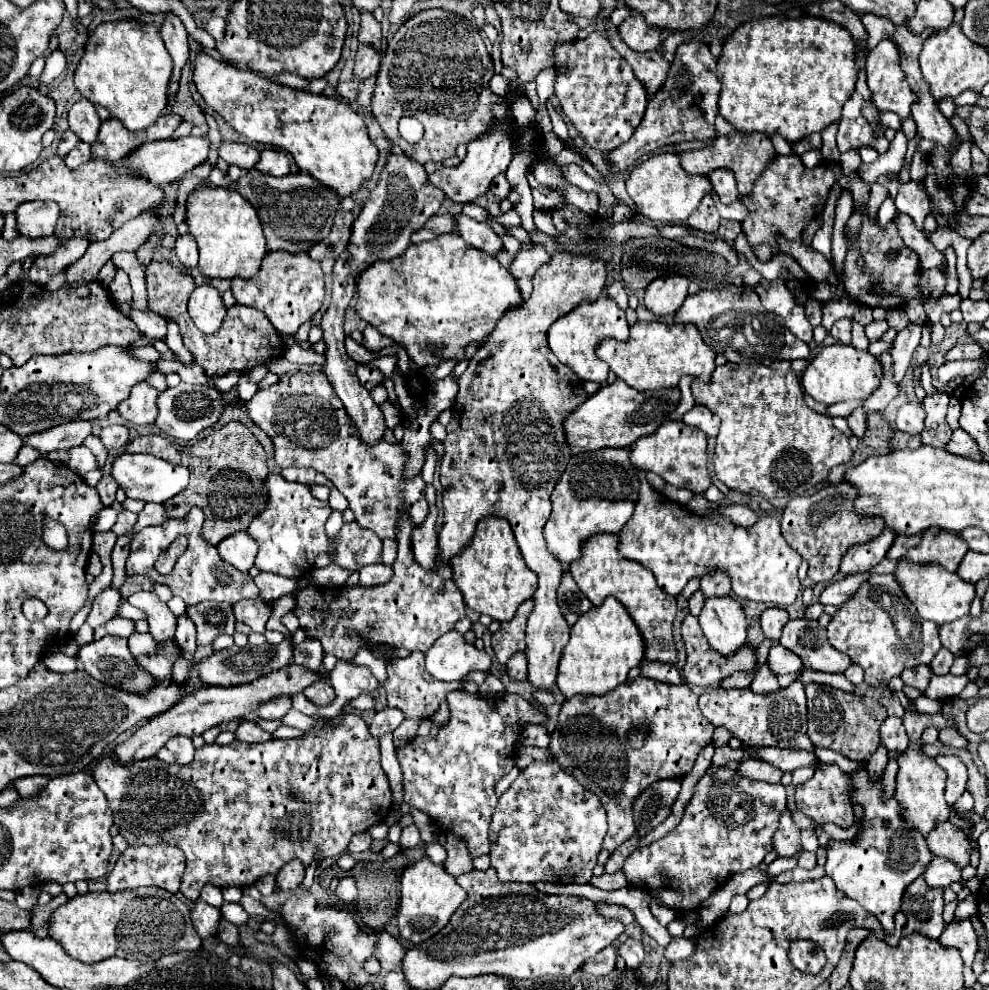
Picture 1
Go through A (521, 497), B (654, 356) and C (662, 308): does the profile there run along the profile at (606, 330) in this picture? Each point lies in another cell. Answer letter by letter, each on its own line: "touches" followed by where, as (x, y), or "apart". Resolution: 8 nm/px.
A: touches (550, 348)
B: touches (613, 339)
C: apart

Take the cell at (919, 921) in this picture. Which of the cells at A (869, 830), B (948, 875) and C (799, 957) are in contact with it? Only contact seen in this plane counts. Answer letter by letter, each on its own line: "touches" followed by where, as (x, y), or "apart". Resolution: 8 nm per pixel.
A: touches (905, 889)
B: touches (928, 884)
C: apart

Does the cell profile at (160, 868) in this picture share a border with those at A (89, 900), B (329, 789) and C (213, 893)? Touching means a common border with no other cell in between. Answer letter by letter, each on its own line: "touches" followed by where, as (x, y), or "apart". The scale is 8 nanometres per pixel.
A: touches (144, 886)
B: touches (171, 846)
C: apart

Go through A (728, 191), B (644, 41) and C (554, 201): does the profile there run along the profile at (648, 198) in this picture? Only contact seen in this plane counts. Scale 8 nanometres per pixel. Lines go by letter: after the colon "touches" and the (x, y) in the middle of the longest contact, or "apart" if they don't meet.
A: touches (710, 183)
B: apart
C: apart

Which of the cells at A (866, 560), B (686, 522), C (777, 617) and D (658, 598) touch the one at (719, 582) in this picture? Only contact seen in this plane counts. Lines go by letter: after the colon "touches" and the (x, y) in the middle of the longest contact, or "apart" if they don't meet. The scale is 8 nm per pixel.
A: apart
B: touches (728, 578)
C: apart
D: apart

